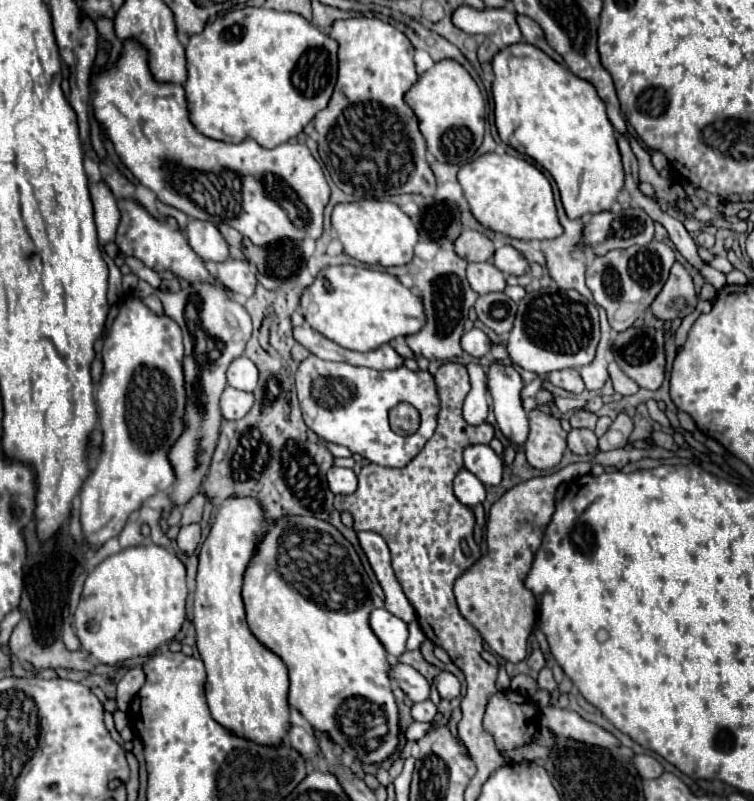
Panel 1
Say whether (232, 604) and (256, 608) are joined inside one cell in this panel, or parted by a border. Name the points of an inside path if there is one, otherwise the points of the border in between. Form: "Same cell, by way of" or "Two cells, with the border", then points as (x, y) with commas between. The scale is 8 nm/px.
Two cells, with the border (258, 553), (249, 568), (247, 568), (243, 582), (242, 599), (246, 610), (246, 621), (253, 636), (265, 648), (277, 654), (280, 658)

